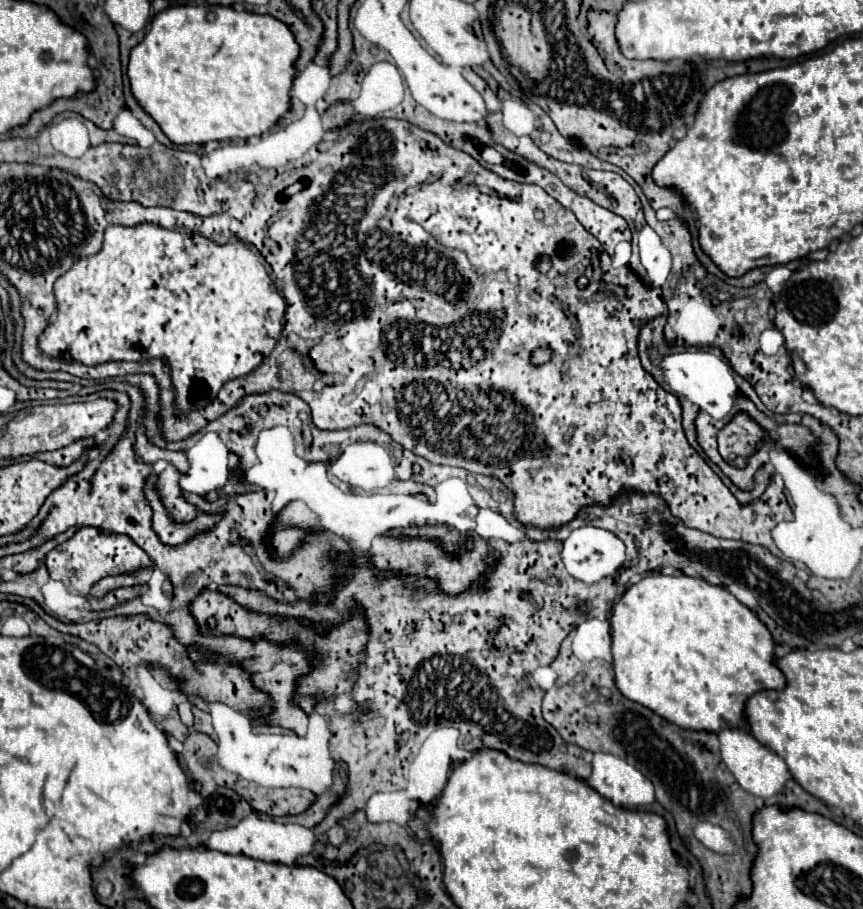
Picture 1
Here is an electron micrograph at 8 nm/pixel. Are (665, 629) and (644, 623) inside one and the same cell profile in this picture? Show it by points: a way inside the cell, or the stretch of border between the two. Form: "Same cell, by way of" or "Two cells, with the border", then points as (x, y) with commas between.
Same cell, by way of (654, 629)

